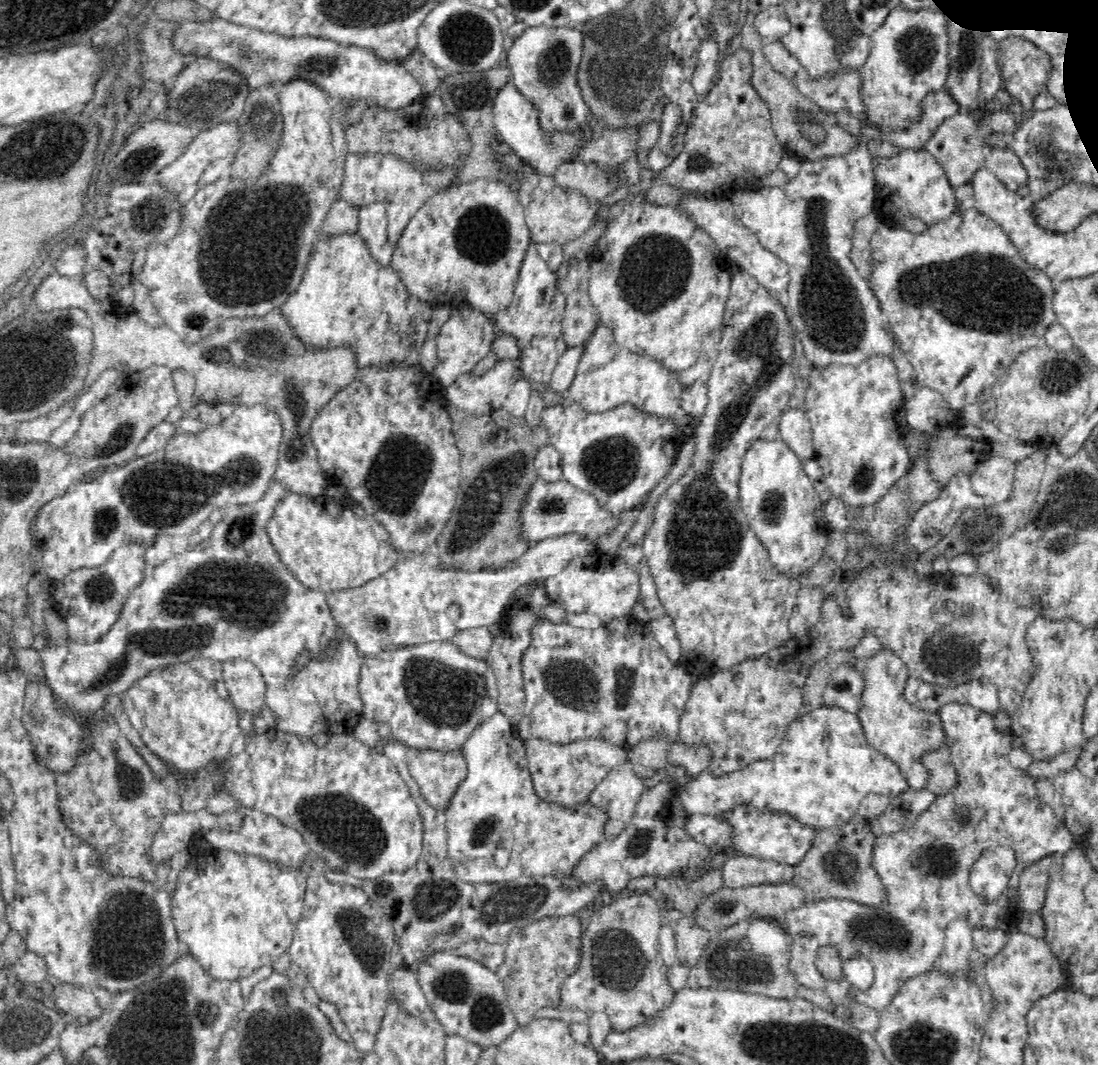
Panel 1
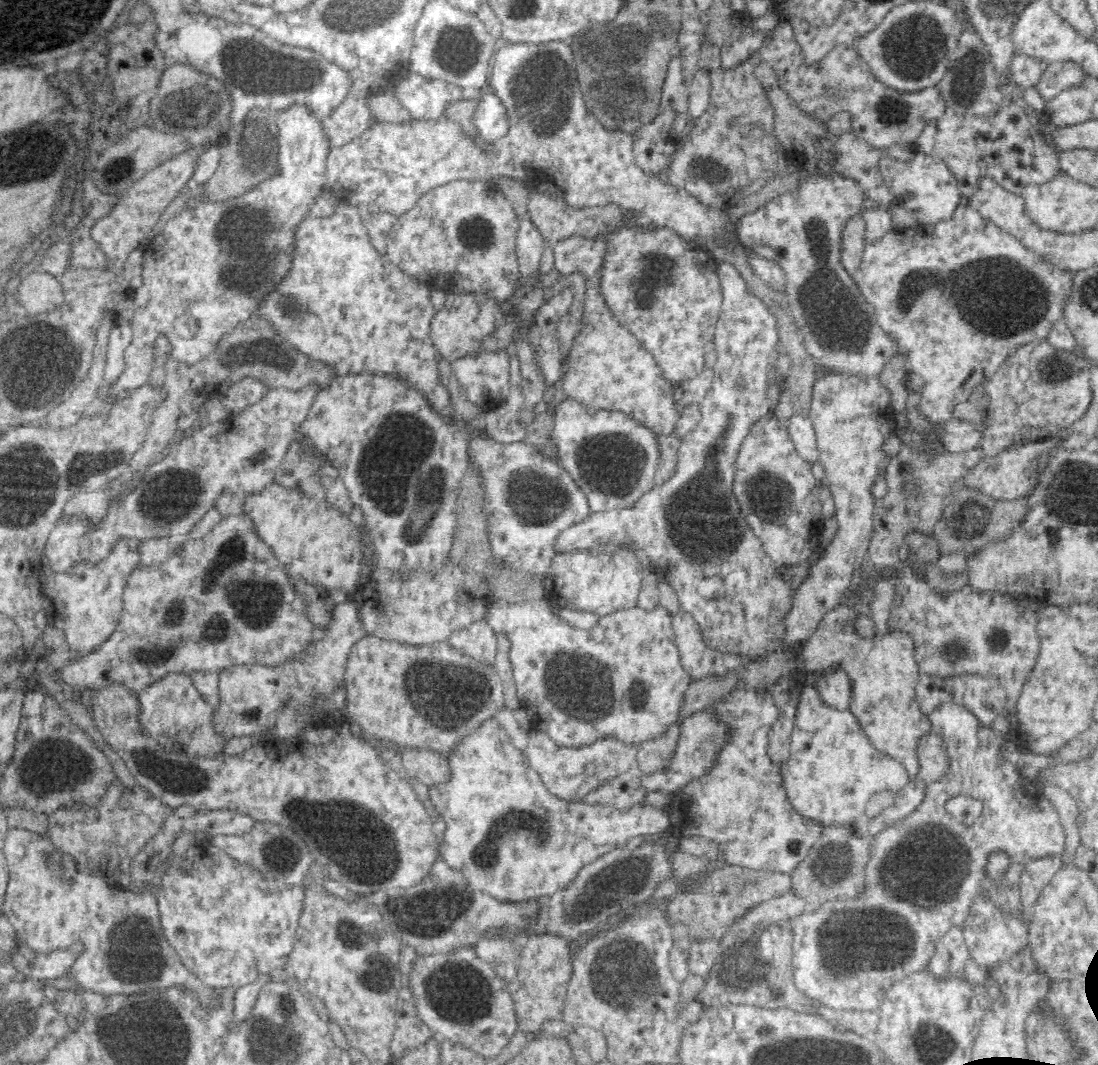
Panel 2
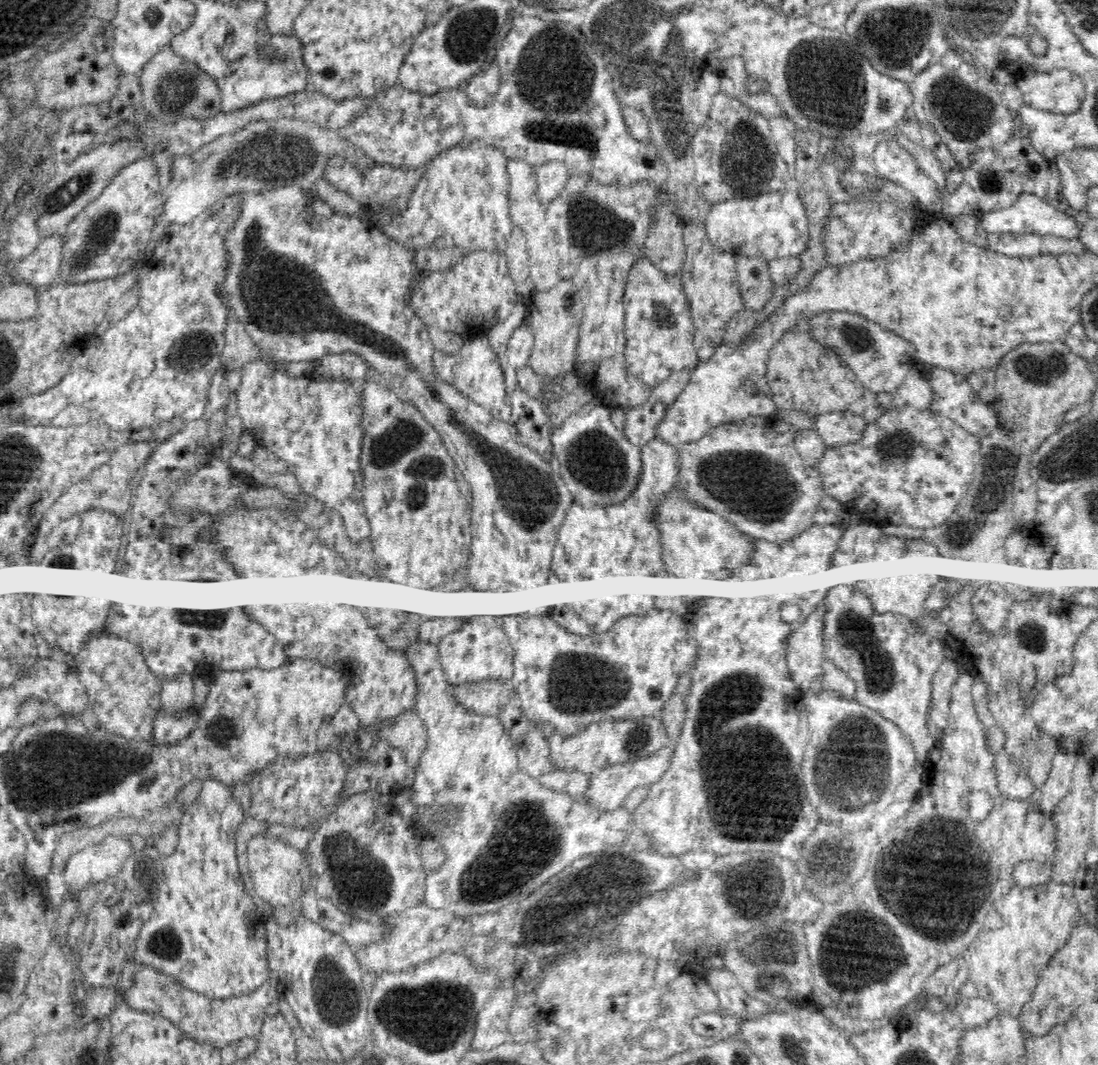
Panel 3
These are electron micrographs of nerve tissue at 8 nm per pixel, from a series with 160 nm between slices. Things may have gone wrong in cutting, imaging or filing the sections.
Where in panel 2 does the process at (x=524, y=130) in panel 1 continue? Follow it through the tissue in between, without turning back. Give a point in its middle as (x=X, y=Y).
(x=490, y=118)

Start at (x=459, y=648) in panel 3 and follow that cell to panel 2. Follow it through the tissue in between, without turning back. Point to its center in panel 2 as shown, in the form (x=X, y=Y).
(x=479, y=643)

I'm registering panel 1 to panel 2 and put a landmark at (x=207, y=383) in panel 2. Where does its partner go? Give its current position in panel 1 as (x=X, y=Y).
(x=202, y=388)

